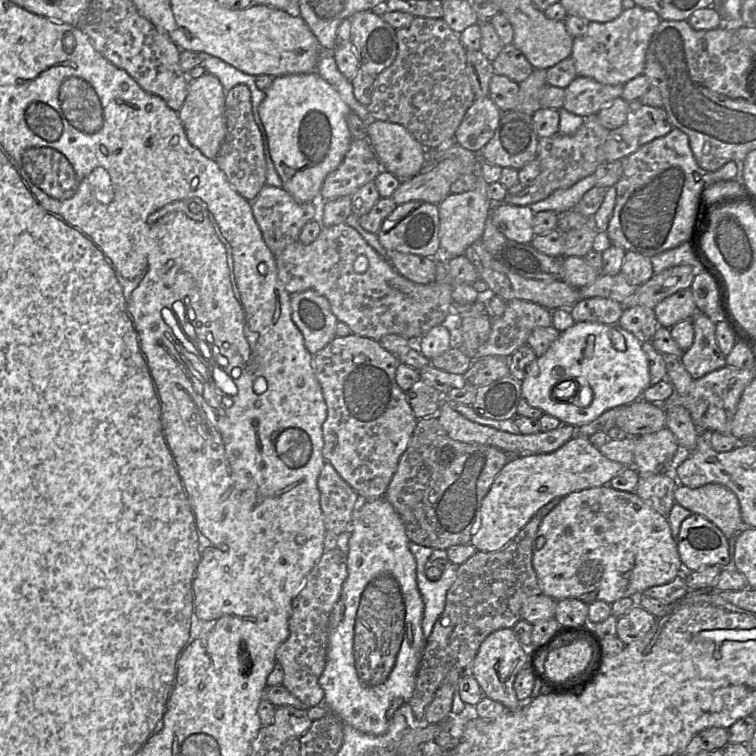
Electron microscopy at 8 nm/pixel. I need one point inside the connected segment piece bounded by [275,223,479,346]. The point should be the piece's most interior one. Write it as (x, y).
(365, 292)

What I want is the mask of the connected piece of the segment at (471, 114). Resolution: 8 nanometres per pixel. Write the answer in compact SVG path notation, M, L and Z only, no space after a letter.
M477 97L455 133L455 142L467 150L479 153L492 138L501 113L491 97Z

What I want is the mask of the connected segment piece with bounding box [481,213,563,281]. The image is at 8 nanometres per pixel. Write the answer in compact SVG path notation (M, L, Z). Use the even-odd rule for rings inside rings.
M491 213L481 240L495 260L517 275L536 280L563 280L563 257L549 256L531 244L506 238L493 223Z

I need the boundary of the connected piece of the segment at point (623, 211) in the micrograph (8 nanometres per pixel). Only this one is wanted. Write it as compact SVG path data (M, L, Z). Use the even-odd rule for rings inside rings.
M678 128L641 146L634 153L621 159L623 175L616 183L616 202L609 221L607 234L613 245L625 251L632 251L647 257L678 247L684 242L696 242L707 202L702 197L703 190L714 185L725 186L736 178L737 165L729 161L716 171L707 171L696 162L689 145L688 136Z

